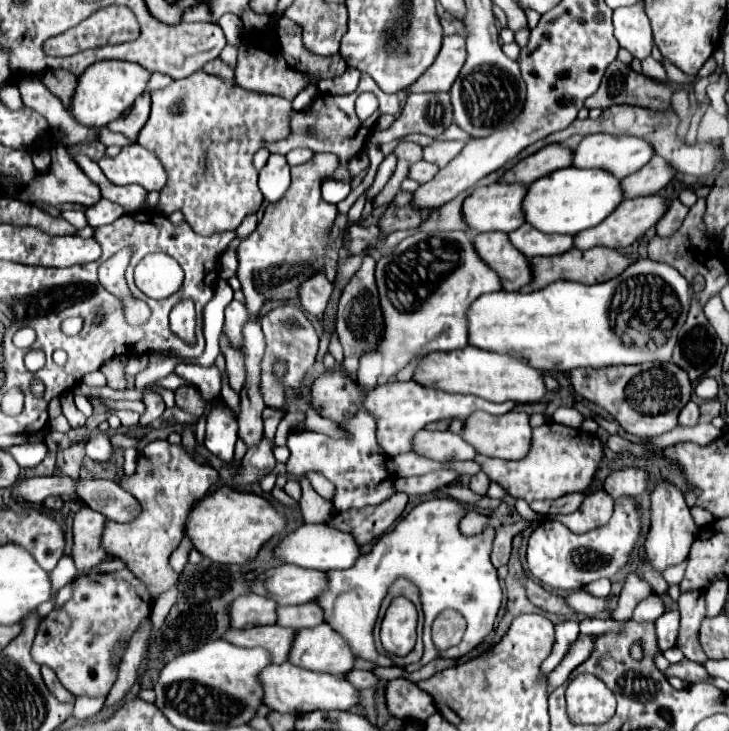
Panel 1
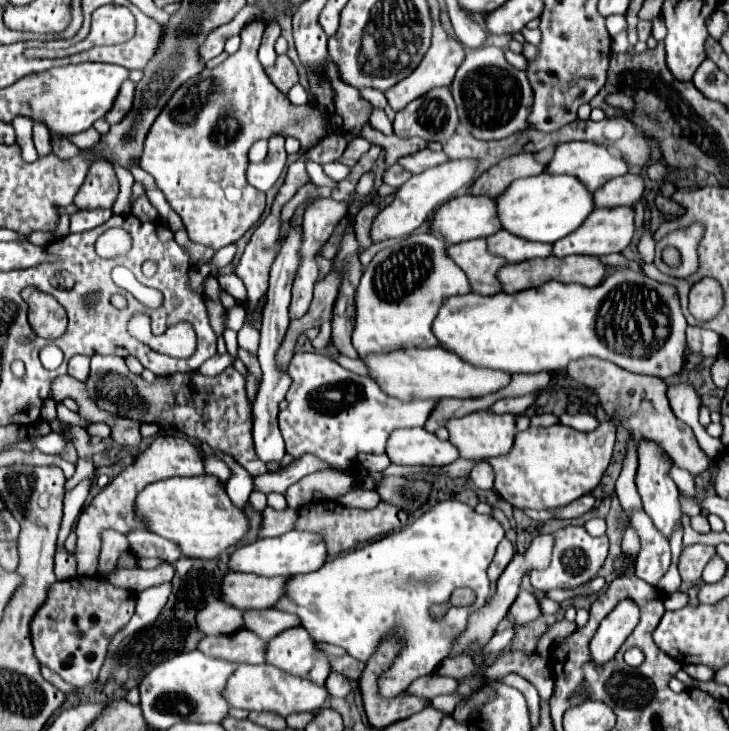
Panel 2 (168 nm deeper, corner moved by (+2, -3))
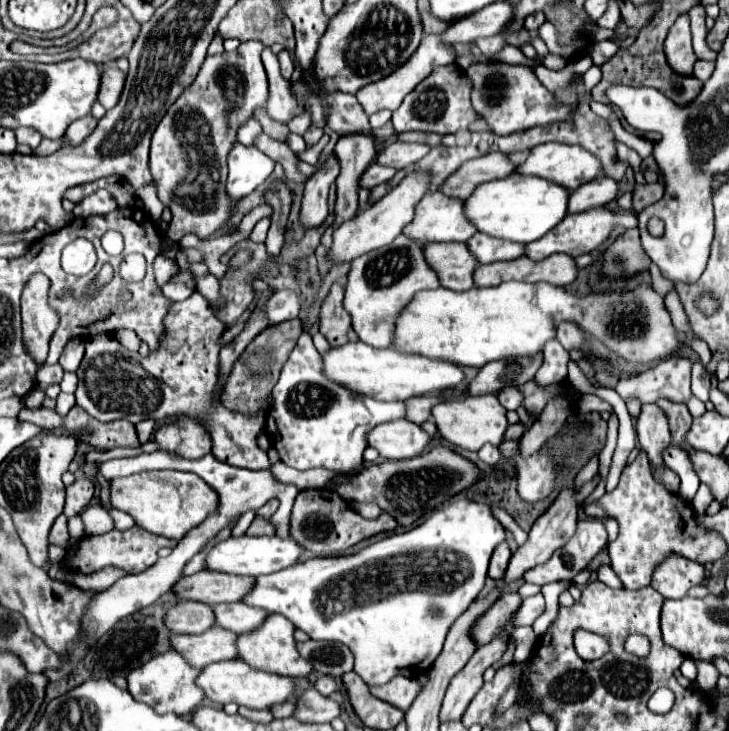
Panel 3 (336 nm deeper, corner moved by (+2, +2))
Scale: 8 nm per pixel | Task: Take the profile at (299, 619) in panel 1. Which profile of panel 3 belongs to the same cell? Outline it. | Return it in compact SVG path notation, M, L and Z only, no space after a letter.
M243 601L215 605L217 625L221 625L223 629L235 631L237 635L241 635L241 633L251 633L251 631L259 629L269 615L271 615L269 611L259 609L259 607L245 605Z

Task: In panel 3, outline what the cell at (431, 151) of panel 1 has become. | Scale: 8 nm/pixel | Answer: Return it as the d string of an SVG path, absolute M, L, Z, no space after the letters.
M395 141L393 145L385 147L379 153L377 163L387 165L387 167L395 167L395 169L405 169L405 167L413 167L429 151L431 151L431 147L423 145L423 143L399 143L399 141Z

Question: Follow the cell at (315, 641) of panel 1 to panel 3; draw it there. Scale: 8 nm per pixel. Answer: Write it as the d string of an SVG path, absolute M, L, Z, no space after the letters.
M273 615L273 619L267 619L255 635L241 635L239 637L239 657L245 663L251 663L251 667L263 667L265 671L277 673L277 675L287 675L287 677L309 677L313 673L313 665L303 659L297 651L295 643L295 627L283 615Z

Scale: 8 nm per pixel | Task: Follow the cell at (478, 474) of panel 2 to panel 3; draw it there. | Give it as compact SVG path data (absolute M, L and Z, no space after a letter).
M491 445L481 447L477 455L479 455L479 461L489 465L489 467L495 467L499 463L499 449L497 447L491 447Z

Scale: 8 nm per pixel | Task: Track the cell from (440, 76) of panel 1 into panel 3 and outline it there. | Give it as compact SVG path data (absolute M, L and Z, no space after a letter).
M425 35L419 49L415 51L415 55L411 55L411 59L403 67L399 67L399 71L391 73L387 79L381 79L379 83L369 83L367 87L363 87L363 91L357 91L355 97L359 99L359 103L363 105L367 115L371 115L375 111L381 111L381 109L395 111L401 105L401 101L405 99L405 95L409 95L437 67L445 67L445 65L453 65L453 63L455 63L455 55L451 51L451 45L445 43L441 39L441 35Z

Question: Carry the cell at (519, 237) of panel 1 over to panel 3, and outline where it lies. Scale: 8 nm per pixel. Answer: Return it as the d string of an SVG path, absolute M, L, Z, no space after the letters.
M475 233L469 241L467 247L475 251L475 257L479 263L493 263L493 261L511 261L515 257L525 255L525 245L507 241L507 239L497 239L485 233Z

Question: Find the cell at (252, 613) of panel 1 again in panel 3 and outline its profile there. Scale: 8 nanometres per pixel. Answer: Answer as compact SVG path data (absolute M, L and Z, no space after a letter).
M179 601L167 613L167 625L175 633L205 633L215 625L215 611L201 601Z

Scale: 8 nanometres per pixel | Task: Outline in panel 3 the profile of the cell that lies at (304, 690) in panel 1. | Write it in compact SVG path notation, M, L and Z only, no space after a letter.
M231 659L231 661L219 661L207 665L203 673L199 675L199 687L207 691L207 699L225 705L225 703L237 703L245 705L249 709L271 709L273 705L285 703L297 695L297 683L291 677L283 677L277 673L269 673L263 669L253 669L251 665L243 663L243 659Z

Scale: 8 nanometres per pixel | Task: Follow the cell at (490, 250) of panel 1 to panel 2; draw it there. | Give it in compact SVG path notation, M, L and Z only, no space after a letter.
M485 238L451 244L447 252L451 252L451 260L455 260L455 264L467 272L467 278L471 280L471 292L485 296L501 292L501 284L495 274L505 264L505 260L489 254Z

